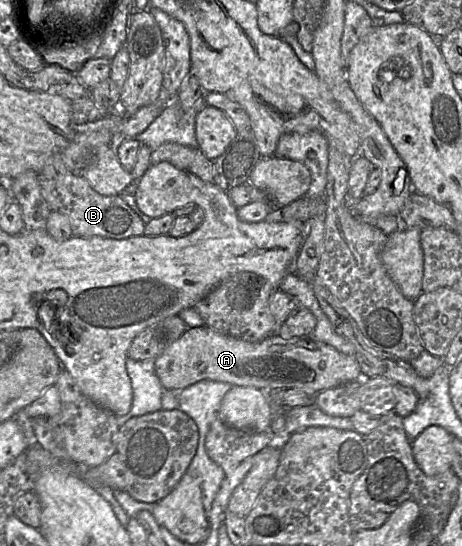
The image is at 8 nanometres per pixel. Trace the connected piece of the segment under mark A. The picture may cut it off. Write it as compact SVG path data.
M207 326L189 328L154 363L161 385L169 391L181 391L201 380L211 380L260 390L299 389L316 396L323 390L362 379L361 368L354 355L341 353L309 336L285 340L277 334L250 342Z

